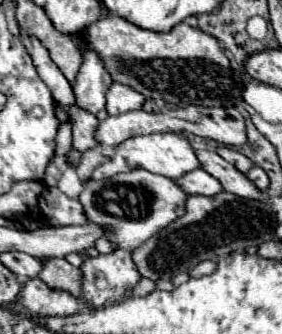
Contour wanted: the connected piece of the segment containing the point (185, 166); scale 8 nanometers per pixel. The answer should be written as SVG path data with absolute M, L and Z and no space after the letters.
M164 132L164 134L134 136L134 138L128 138L122 144L118 144L114 156L94 170L94 178L102 180L102 178L108 178L108 176L114 176L114 174L120 174L120 172L130 172L130 170L142 168L142 170L148 170L152 174L160 174L160 176L166 176L166 178L174 180L174 178L178 178L178 176L182 176L190 170L196 170L198 166L200 164L198 164L198 158L194 154L194 148L192 148L190 140L178 138L172 132Z

